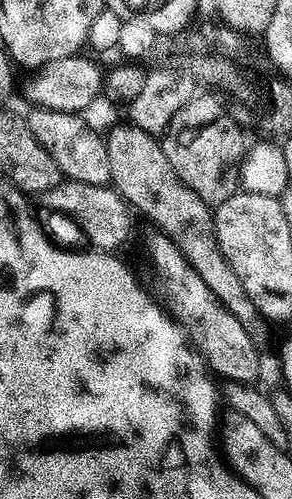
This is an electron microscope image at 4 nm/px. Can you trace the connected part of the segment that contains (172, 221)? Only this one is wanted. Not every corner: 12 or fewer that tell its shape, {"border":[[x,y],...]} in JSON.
{"border":[[130,121],[106,135],[111,186],[170,236],[257,345],[269,320],[220,251],[213,212]]}

